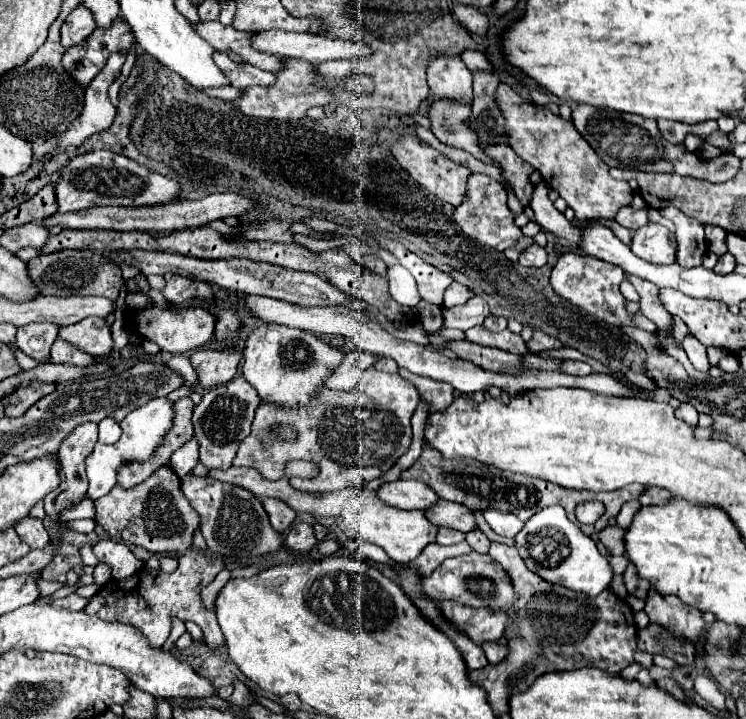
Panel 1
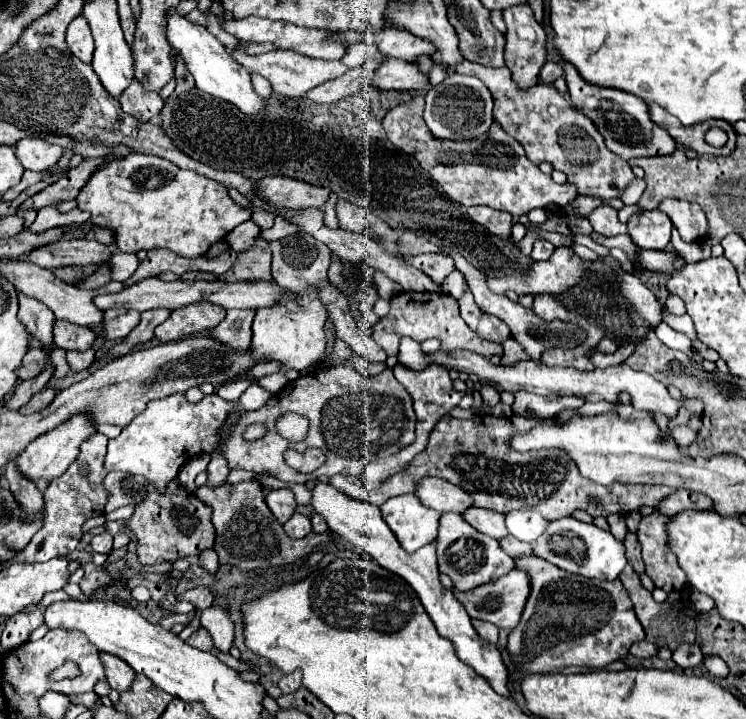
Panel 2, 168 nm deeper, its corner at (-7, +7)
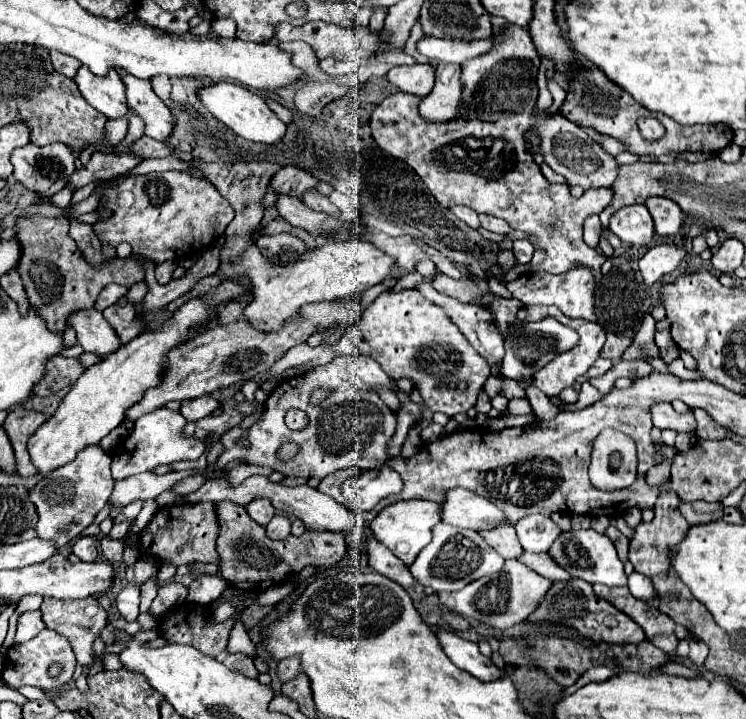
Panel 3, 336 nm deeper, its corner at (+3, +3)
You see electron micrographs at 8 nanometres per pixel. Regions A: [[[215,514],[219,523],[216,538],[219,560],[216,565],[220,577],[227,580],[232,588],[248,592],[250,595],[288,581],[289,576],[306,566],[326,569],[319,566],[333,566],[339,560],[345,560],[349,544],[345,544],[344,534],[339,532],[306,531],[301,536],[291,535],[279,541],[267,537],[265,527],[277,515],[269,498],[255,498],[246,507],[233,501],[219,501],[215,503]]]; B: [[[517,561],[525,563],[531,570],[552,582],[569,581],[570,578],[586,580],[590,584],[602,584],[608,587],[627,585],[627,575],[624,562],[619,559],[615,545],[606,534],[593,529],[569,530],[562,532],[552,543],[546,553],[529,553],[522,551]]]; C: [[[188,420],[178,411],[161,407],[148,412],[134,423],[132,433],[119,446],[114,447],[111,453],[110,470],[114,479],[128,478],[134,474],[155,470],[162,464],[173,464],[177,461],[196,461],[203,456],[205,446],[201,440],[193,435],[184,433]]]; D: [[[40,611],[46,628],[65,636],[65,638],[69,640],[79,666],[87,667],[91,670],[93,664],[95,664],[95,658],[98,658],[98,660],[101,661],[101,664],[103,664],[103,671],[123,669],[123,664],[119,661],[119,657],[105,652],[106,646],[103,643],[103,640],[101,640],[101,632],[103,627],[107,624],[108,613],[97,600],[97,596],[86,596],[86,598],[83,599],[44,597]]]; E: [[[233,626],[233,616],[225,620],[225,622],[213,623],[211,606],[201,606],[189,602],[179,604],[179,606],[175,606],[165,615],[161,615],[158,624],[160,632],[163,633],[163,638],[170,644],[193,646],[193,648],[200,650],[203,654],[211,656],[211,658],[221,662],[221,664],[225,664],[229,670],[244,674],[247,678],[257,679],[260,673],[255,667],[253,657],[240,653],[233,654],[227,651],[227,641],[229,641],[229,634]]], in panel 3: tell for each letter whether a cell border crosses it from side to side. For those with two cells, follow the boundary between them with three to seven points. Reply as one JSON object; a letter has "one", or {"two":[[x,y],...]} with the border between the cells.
{"A":{"two":[[246,507],[248,515],[264,527]]},"B":{"two":[[546,552],[558,565],[571,576]]},"C":"one","D":"one","E":"one"}

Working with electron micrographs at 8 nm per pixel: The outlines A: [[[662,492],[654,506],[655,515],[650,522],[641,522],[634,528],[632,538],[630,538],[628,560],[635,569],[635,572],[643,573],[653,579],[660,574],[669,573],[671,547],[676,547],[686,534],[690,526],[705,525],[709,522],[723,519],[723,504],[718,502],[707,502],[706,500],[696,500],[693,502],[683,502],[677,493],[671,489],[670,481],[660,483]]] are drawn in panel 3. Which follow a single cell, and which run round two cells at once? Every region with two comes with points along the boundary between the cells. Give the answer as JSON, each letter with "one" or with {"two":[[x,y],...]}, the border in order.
{"A":{"two":[[682,501],[677,508],[690,525]]}}

